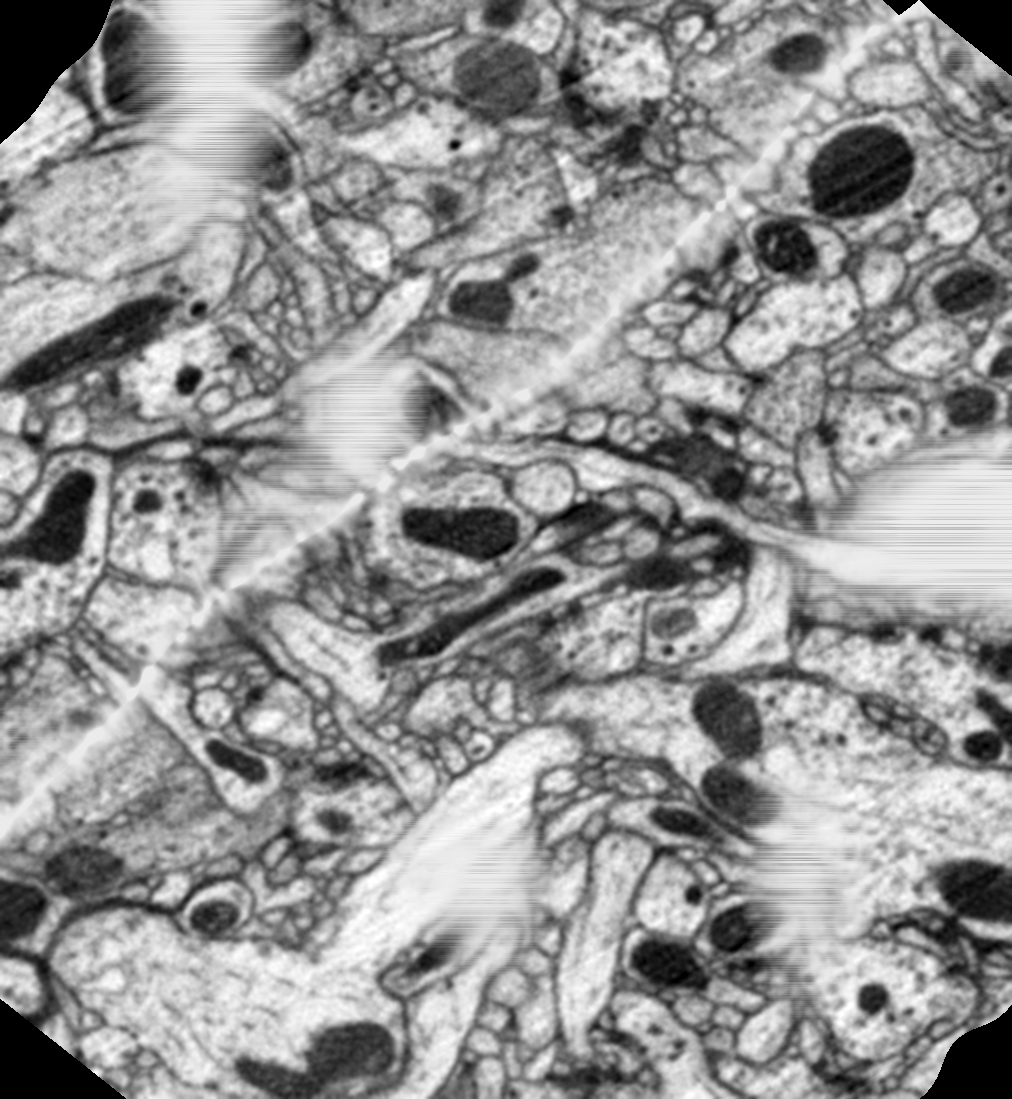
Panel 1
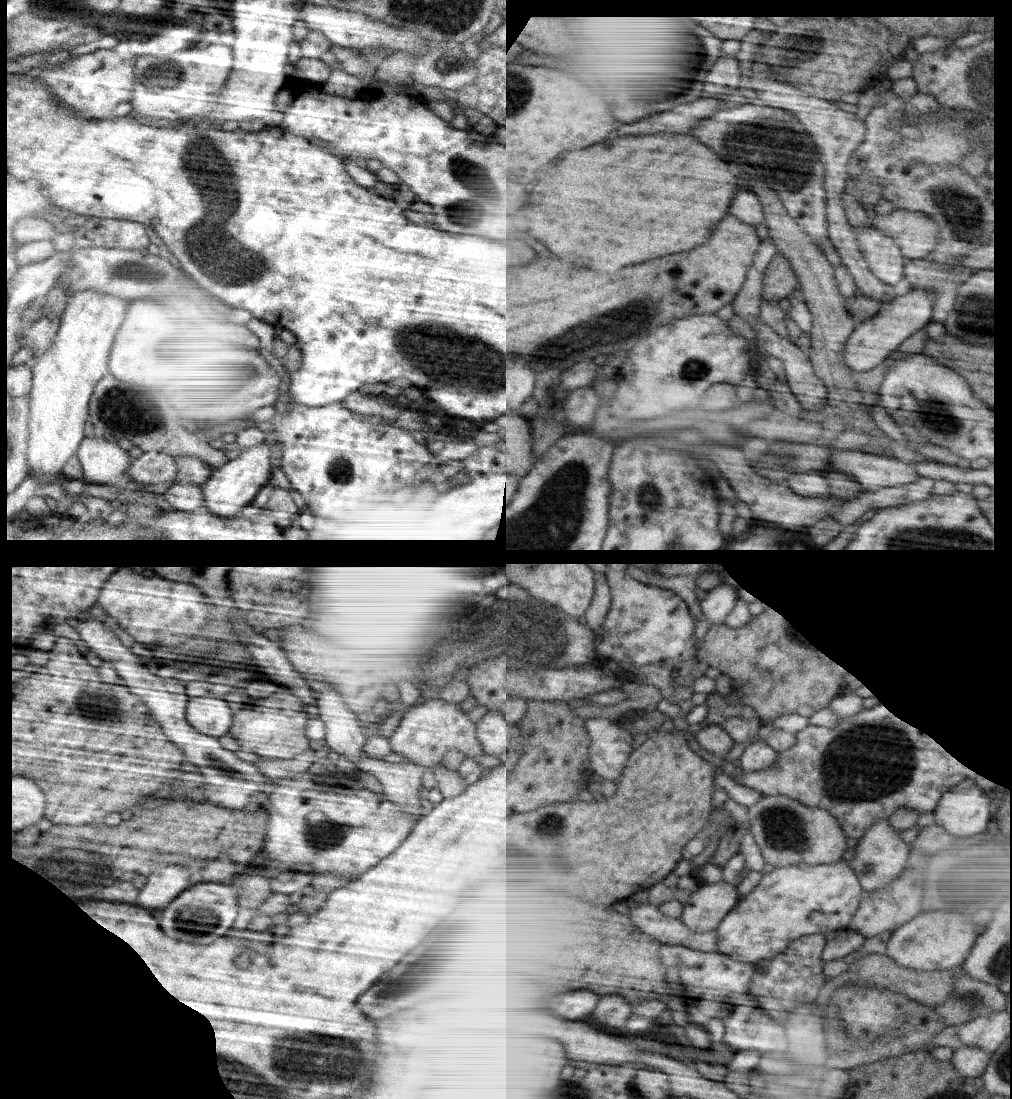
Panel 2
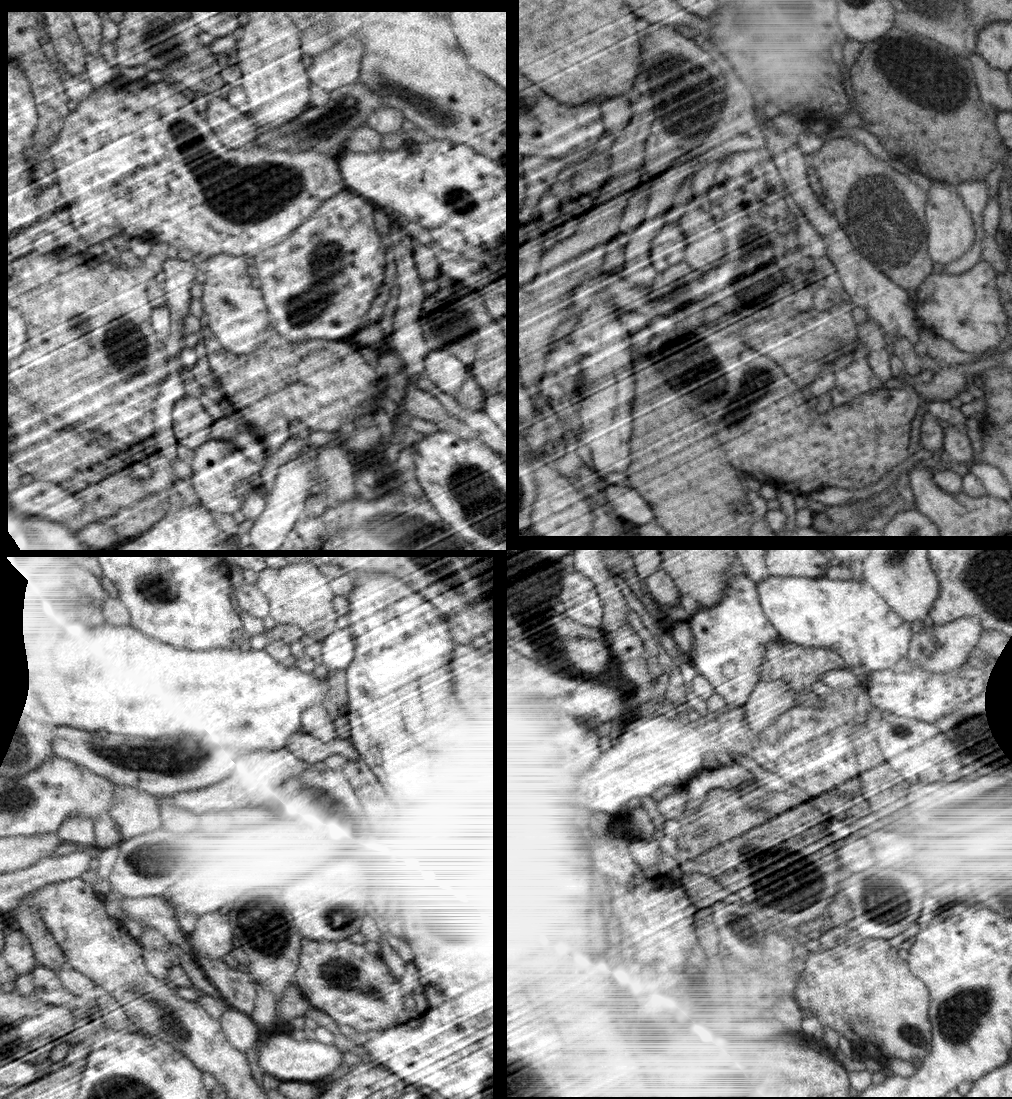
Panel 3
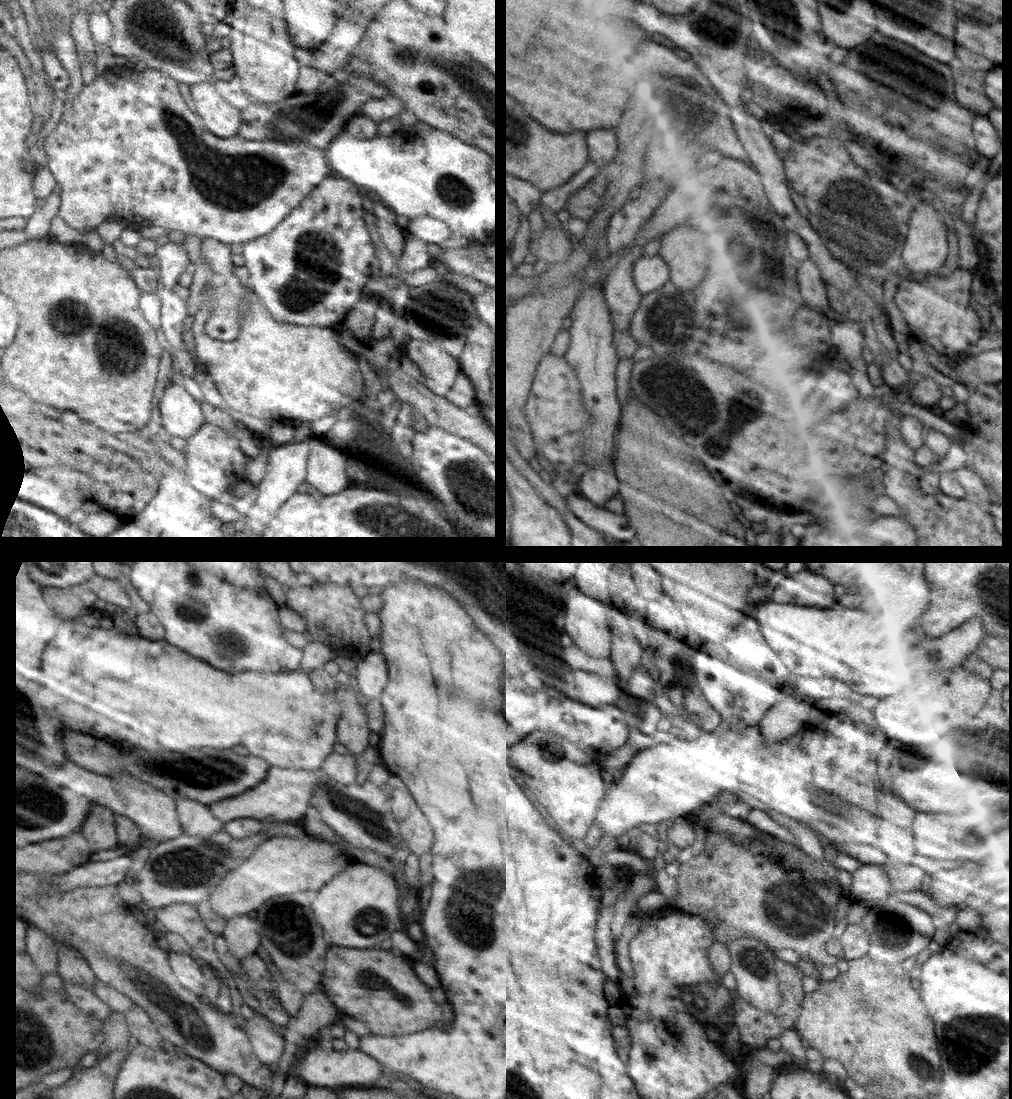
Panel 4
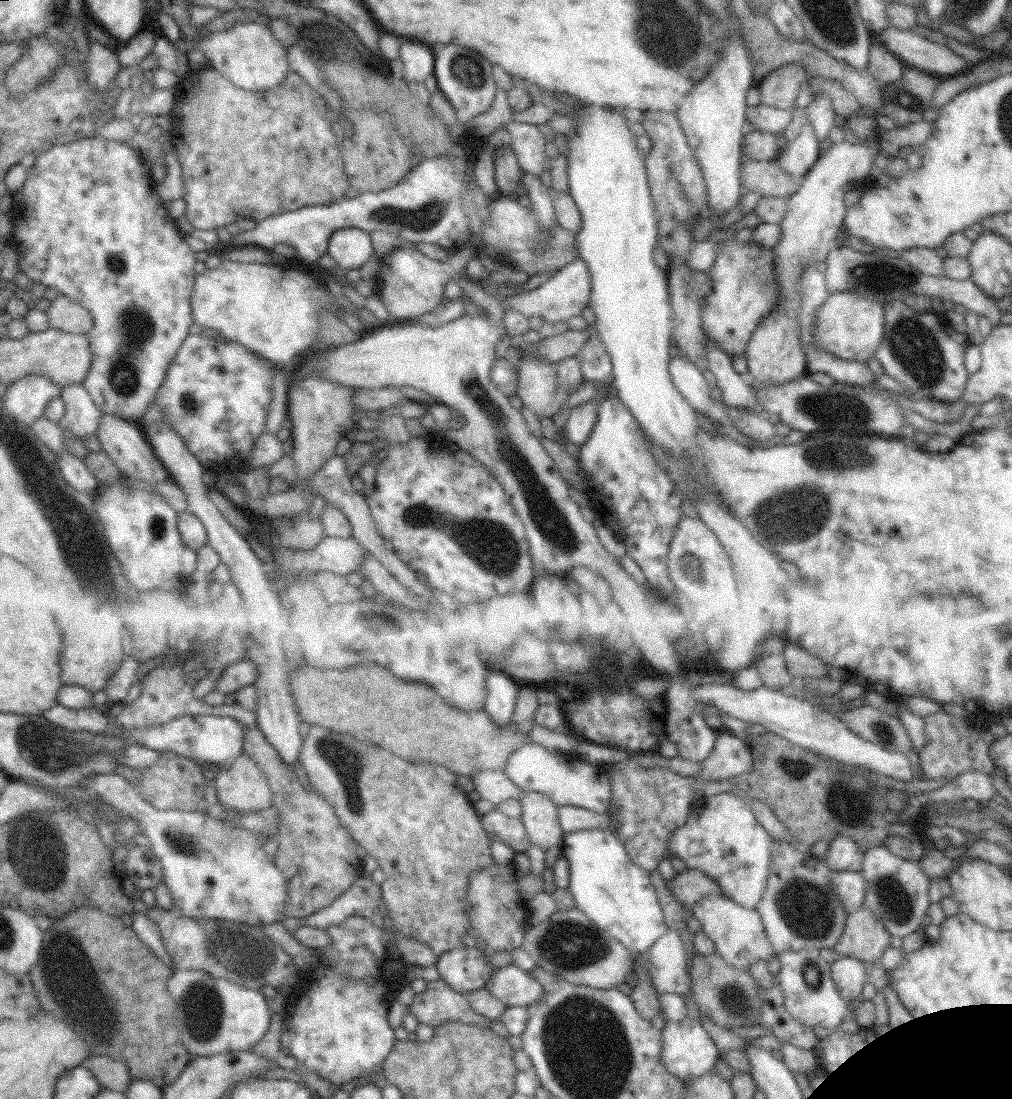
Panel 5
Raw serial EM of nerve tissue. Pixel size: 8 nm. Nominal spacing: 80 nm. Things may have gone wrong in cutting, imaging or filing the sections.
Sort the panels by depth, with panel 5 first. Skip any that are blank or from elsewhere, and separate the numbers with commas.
5, 1, 2, 3, 4

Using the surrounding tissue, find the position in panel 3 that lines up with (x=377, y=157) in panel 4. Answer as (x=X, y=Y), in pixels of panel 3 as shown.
(x=387, y=168)

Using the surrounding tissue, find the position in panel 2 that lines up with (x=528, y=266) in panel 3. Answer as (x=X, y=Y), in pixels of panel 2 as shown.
(x=806, y=379)

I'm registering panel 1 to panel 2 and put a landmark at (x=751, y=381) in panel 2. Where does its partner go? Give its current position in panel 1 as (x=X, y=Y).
(x=246, y=384)

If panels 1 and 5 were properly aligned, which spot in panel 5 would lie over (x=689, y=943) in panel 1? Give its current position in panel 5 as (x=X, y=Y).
(x=879, y=309)

